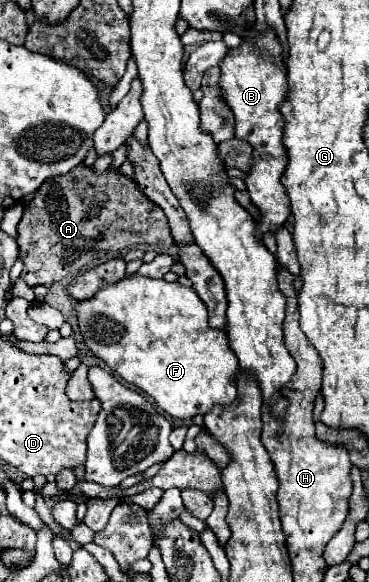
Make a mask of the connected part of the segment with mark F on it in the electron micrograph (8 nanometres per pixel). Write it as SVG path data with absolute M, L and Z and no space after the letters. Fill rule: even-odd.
M128 275L118 283L100 287L90 299L74 305L82 343L102 359L124 381L148 393L156 405L174 419L192 419L198 413L210 411L214 405L230 405L236 399L234 379L238 373L238 359L228 345L224 331L208 327L208 311L194 289L164 279L146 279Z

